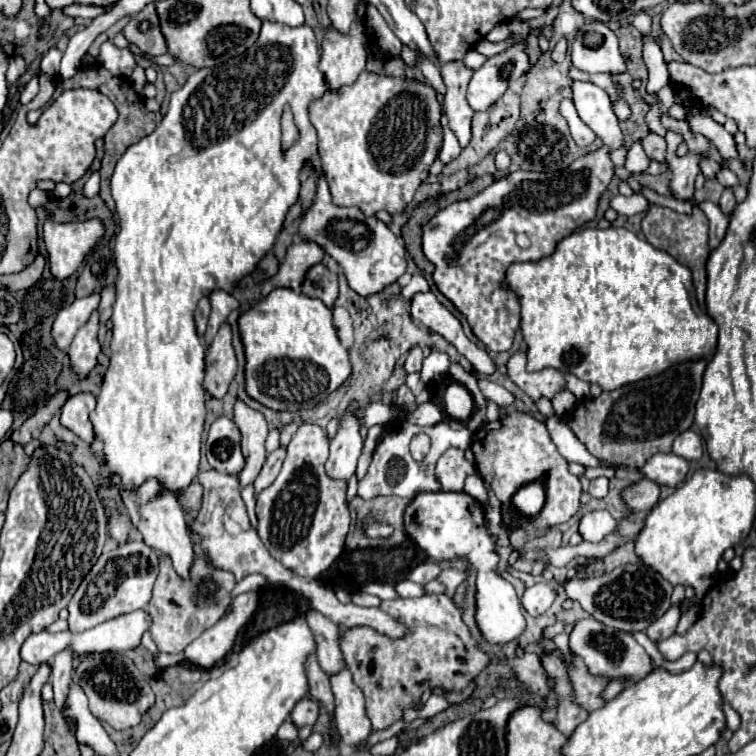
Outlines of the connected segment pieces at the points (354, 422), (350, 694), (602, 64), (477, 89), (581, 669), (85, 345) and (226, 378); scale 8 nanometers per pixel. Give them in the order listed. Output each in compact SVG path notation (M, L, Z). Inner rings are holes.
M346 410L338 424L338 432L330 442L330 456L326 470L332 478L348 480L356 472L356 460L362 450L360 422L354 410Z
M348 668L340 670L336 678L330 678L332 692L336 698L336 724L342 742L348 746L360 746L372 732L370 718L364 708L364 694L356 690Z
M598 20L584 22L580 32L584 32L584 30L600 32L604 36L604 44L598 50L590 50L578 38L574 38L574 42L572 42L572 64L576 68L580 68L582 72L588 72L588 74L596 74L596 72L604 72L604 70L608 70L610 74L624 74L626 62L624 62L622 52L618 48L616 34L606 24L598 22Z
M518 40L504 52L488 58L482 68L478 68L468 86L468 104L472 110L488 110L510 86L530 68L526 54L526 40Z
M556 648L552 654L556 654L568 670L568 680L574 692L574 702L580 704L586 712L592 712L600 706L604 706L606 702L602 700L602 690L606 688L606 684L610 682L610 678L602 678L602 676L592 676L584 664L584 660L580 656L576 656L572 650L568 652L568 658L564 656L564 652L560 648Z
M98 312L92 314L92 318L78 330L76 338L72 340L68 348L68 358L70 358L70 368L78 378L86 378L90 370L98 364L98 354L100 354L100 342L98 342Z
M222 324L214 342L206 350L206 378L204 388L208 394L222 398L236 376L236 354L232 346L232 328Z

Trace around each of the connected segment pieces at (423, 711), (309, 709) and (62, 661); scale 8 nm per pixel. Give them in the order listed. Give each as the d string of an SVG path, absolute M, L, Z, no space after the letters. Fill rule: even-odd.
M433 694L421 709L405 709L403 711L403 719L406 722L412 722L417 718L428 719L446 710L449 706L450 703L443 696Z
M302 698L302 700L294 706L294 710L292 710L292 714L290 714L294 726L296 726L296 728L302 728L302 726L306 726L306 724L314 724L316 718L318 718L318 714L320 714L320 710L316 710L316 708L318 708L318 706L314 706L314 700Z
M64 650L64 654L58 654L52 662L52 674L50 684L54 686L54 702L60 708L60 702L64 702L64 694L68 694L68 682L72 672L72 652Z

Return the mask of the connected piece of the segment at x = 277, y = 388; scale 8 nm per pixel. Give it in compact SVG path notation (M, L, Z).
M276 288L238 320L246 348L246 390L272 410L304 410L322 402L352 372L348 350L340 344L332 310L318 298Z

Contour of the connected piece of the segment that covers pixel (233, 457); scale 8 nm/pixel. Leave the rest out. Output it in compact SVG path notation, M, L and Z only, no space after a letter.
M218 418L208 432L206 458L218 472L238 476L246 466L240 452L240 430L230 418Z

